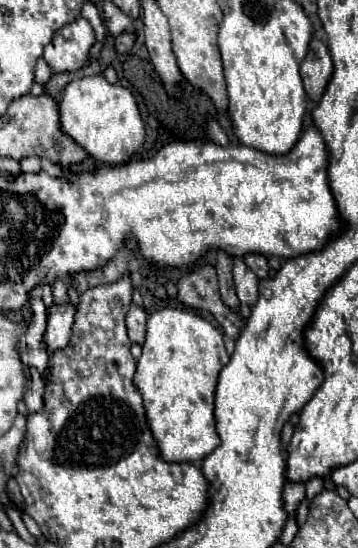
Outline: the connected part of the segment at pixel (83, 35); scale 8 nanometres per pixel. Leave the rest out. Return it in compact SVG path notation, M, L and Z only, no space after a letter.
M80 17L64 25L54 35L52 43L44 49L44 59L50 65L52 73L80 71L84 65L88 65L90 49L94 43L96 37L90 21Z

